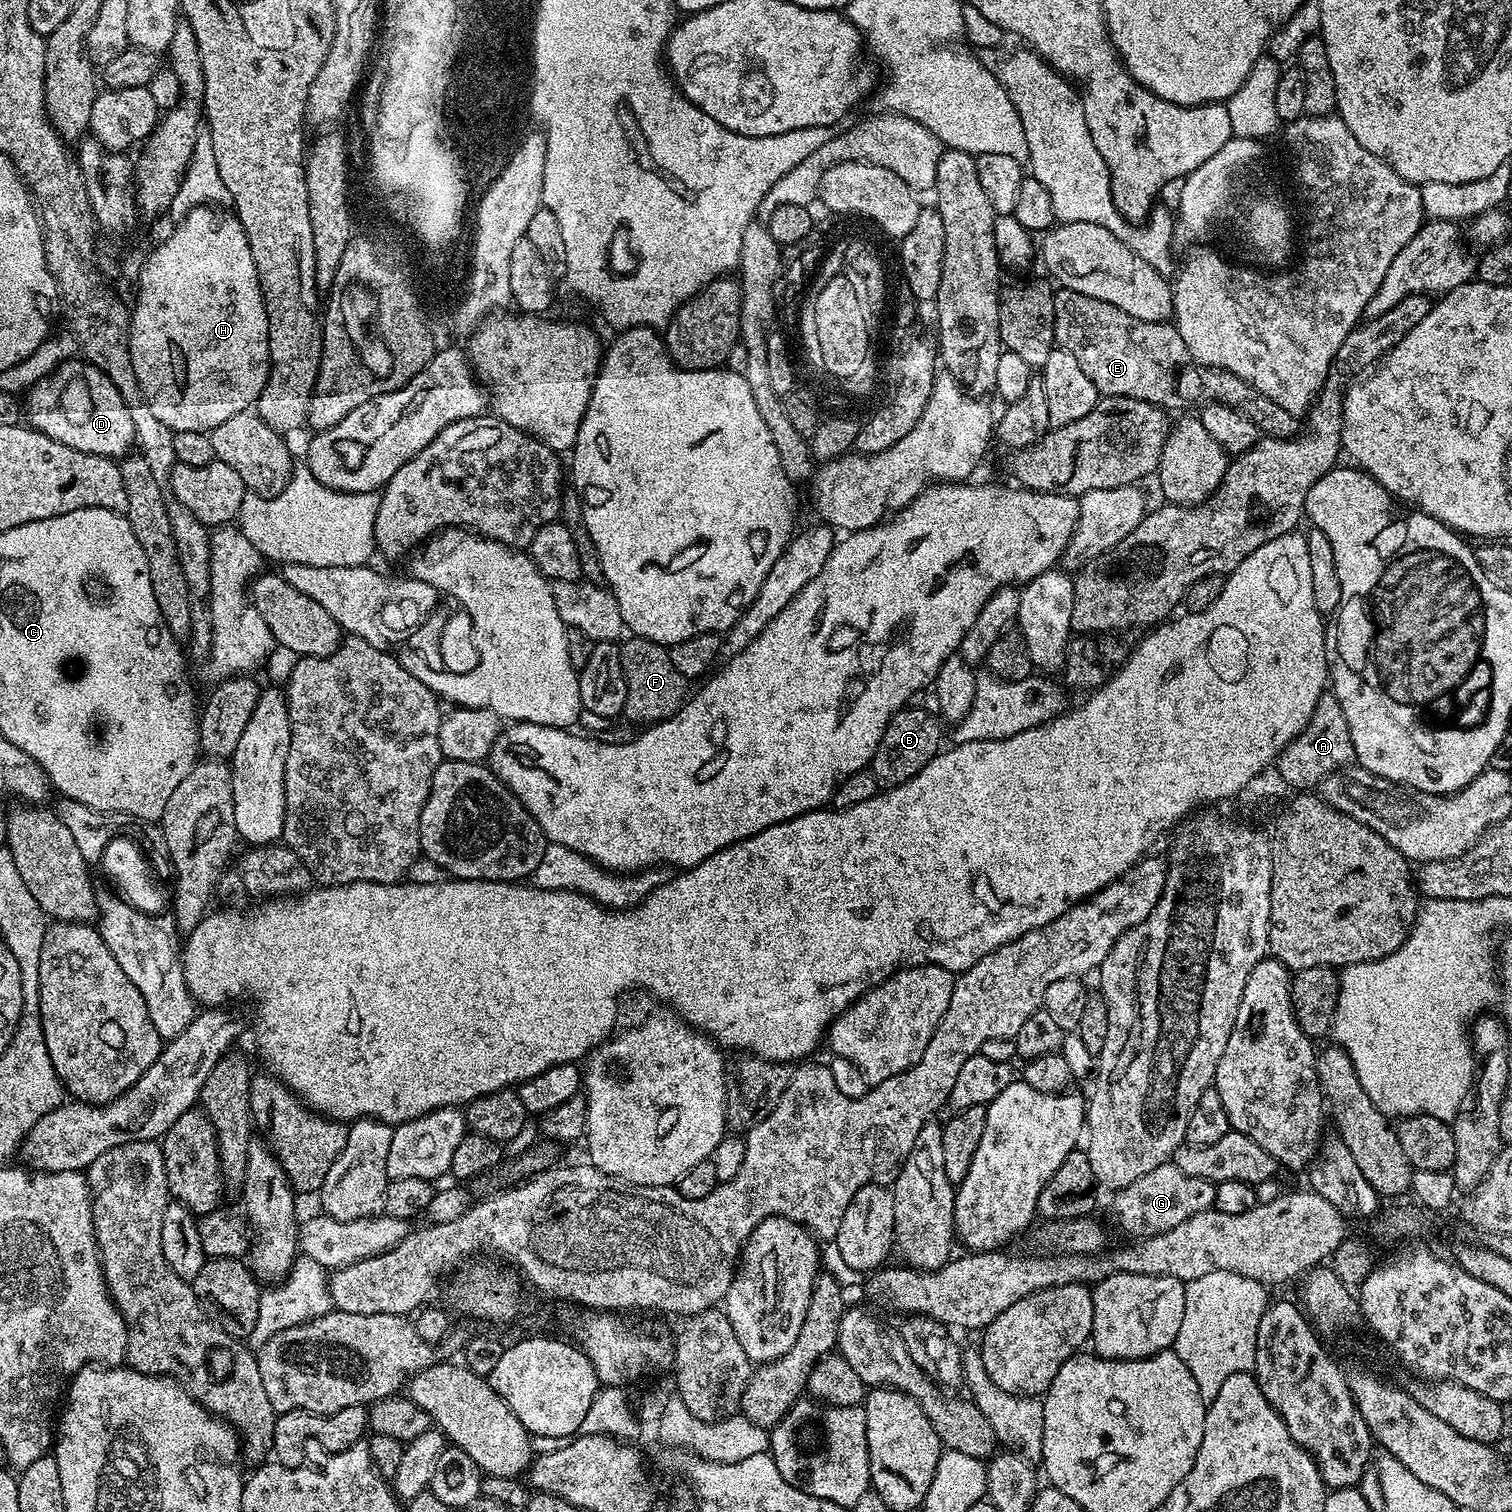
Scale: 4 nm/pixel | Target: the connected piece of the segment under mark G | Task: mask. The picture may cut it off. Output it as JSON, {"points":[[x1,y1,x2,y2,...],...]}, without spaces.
{"points":[[1174,1163,1158,1166,1158,1170,1150,1170,1150,1174,1142,1174,1138,1182,1119,1189,1112,1200,1112,1212,1120,1219,1120,1228,1128,1238,1157,1236,1166,1230,1174,1230,1174,1226,1186,1222,1186,1218,1194,1218,1194,1214,1209,1211,1214,1205,1216,1185,1206,1178,1190,1178,1178,1170]]}

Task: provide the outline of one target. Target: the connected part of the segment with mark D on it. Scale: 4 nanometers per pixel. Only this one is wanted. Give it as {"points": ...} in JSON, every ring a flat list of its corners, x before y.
{"points":[[83,358,65,360,29,388,24,398,22,416,27,427,54,438,54,442,109,458,123,458,133,451,136,431,134,422,130,422,130,410,122,402,122,394,118,394,114,382,98,366]]}

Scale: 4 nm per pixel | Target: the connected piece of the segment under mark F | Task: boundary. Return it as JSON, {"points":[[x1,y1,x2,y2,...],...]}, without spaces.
{"points":[[632,636,620,644,620,657,622,674,626,678,623,715,629,716,634,723,651,726,662,720,669,720,689,699,690,682,685,676,678,674,674,662,670,662,670,654,665,645,655,644,641,636]]}

